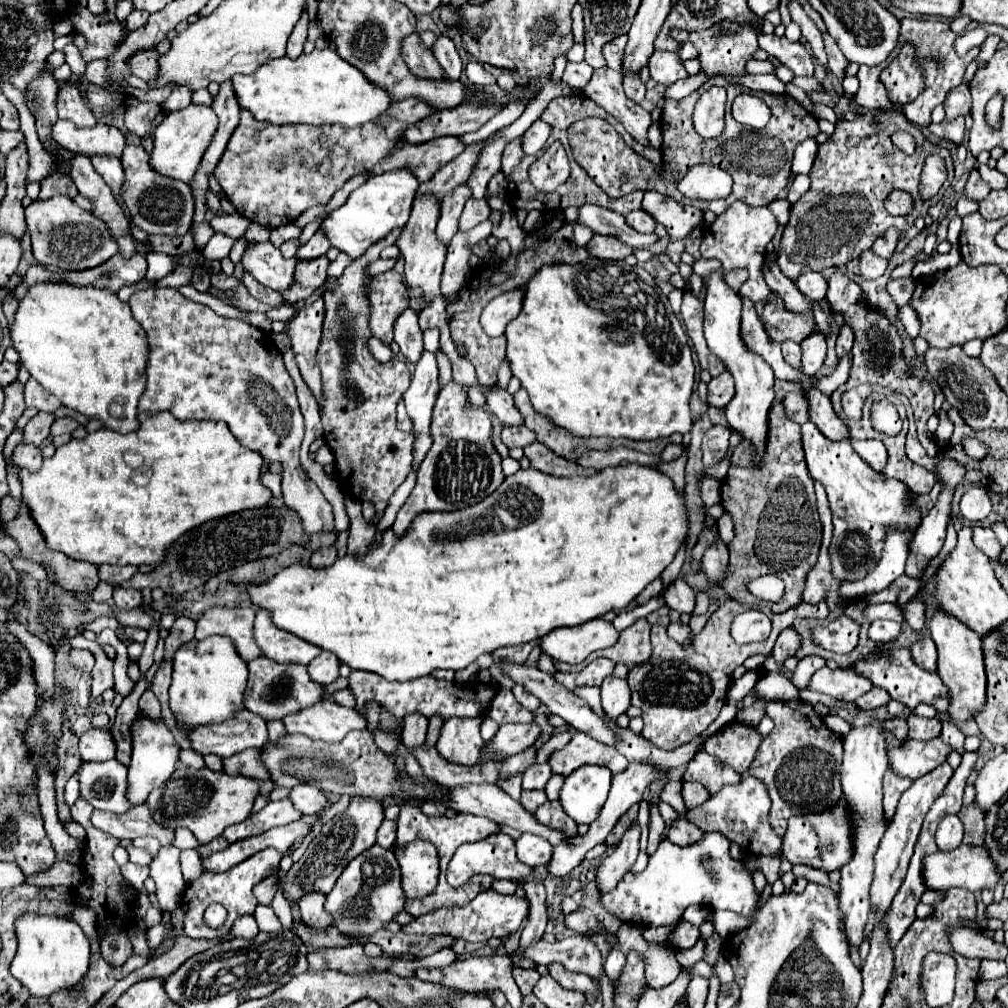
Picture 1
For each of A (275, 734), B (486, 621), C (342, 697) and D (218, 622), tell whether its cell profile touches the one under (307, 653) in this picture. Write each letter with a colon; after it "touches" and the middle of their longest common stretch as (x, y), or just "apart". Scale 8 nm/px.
A: apart
B: touches (288, 631)
C: apart
D: touches (255, 638)

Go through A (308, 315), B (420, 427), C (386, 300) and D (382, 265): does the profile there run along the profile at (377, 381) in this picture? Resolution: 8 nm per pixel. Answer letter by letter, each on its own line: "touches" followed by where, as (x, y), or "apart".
A: touches (317, 350)
B: touches (412, 449)
C: touches (371, 306)
D: touches (369, 265)

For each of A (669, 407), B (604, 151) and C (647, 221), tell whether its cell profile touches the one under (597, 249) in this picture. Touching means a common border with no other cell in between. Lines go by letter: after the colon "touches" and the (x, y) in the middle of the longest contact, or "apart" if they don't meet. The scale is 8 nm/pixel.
A: touches (605, 258)
B: apart
C: apart

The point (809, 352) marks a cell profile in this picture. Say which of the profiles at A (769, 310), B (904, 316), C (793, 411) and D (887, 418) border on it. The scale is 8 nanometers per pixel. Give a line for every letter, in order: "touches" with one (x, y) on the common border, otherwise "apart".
A: touches (808, 335)
B: apart
C: apart
D: apart

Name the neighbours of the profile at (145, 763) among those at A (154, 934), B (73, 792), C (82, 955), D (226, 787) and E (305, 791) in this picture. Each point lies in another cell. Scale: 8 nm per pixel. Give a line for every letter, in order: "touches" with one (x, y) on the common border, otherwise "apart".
A: apart
B: apart
C: apart
D: touches (162, 784)
E: apart

